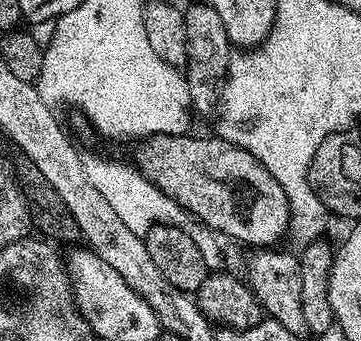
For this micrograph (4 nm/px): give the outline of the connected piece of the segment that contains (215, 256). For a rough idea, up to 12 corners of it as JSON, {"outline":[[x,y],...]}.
{"outline":[[83,160],[90,185],[145,238],[180,227],[209,272],[225,267],[229,239],[191,217],[135,166]]}

